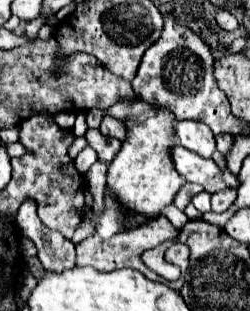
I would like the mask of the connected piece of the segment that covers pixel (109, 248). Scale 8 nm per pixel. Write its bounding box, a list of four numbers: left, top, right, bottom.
[77,217,183,291]

